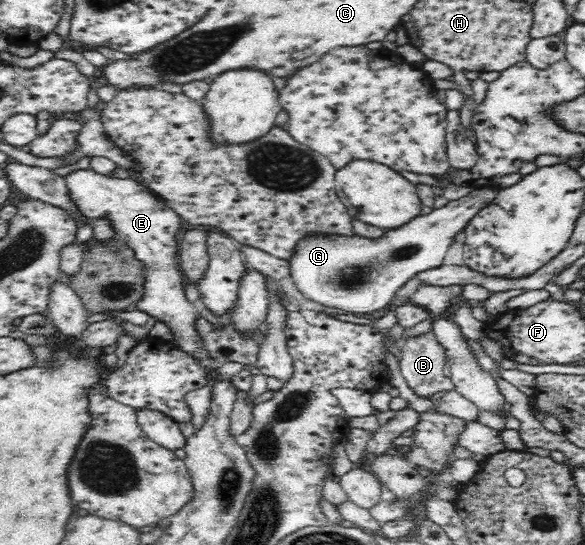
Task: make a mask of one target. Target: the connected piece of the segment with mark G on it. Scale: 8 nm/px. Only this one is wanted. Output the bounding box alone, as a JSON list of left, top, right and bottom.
[290,184,500,313]

